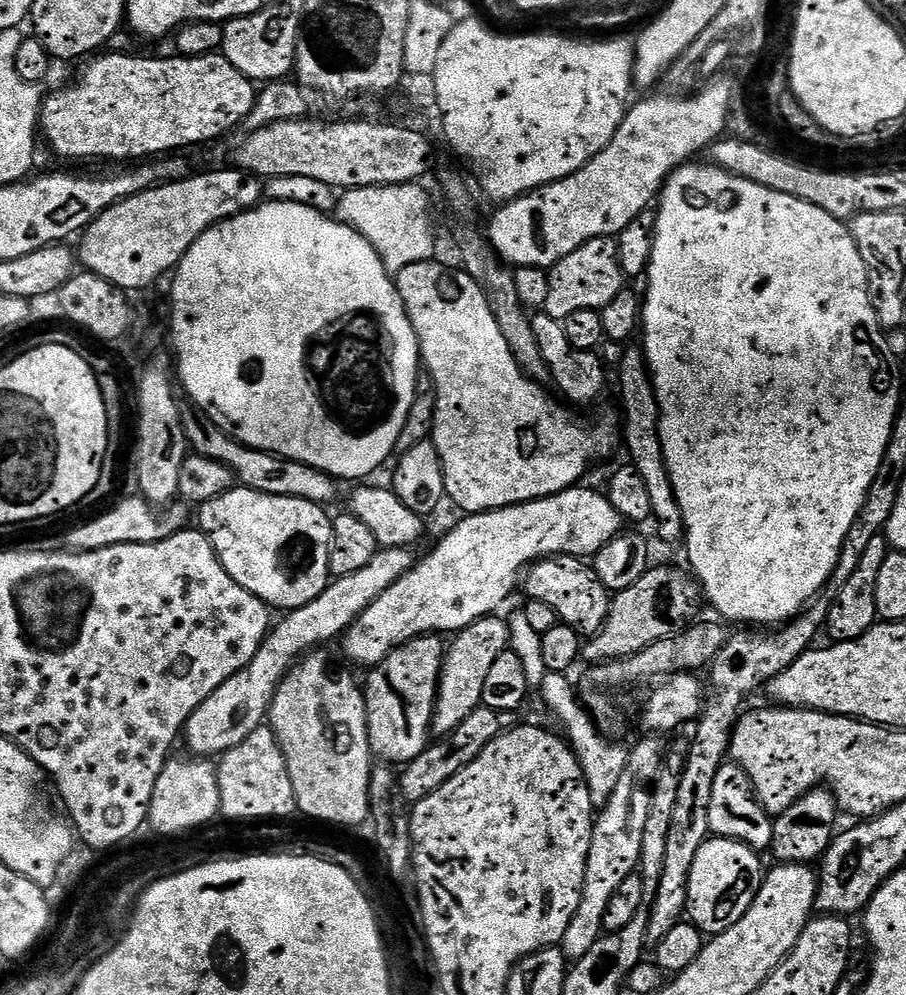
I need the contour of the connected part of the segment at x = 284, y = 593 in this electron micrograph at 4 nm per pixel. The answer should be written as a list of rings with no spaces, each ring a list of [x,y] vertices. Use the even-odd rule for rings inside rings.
[[[234,486],[226,494],[210,502],[199,505],[199,531],[208,537],[216,557],[224,569],[250,594],[254,594],[273,609],[291,610],[301,608],[326,591],[330,583],[328,563],[332,554],[333,517],[324,513],[325,509],[314,502],[302,498],[282,498],[255,492],[252,488]]]

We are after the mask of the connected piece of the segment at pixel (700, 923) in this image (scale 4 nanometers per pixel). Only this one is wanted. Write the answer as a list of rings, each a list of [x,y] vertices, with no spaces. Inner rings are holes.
[[[709,838],[690,866],[687,919],[709,937],[730,930],[750,910],[758,890],[766,879],[766,868],[760,865],[761,853],[737,840]]]

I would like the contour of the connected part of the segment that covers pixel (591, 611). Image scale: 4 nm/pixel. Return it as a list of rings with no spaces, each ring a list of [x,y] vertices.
[[[550,556],[546,560],[537,560],[523,577],[522,592],[528,600],[546,602],[556,617],[569,624],[582,638],[591,638],[602,630],[613,599],[591,563],[579,556]]]

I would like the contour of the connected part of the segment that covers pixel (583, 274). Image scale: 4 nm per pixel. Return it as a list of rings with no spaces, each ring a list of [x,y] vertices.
[[[603,236],[578,246],[574,254],[566,254],[566,258],[552,265],[548,281],[550,290],[546,294],[542,310],[550,318],[562,322],[578,310],[602,310],[607,304],[614,302],[616,295],[626,288],[626,277],[620,265],[616,240]]]

